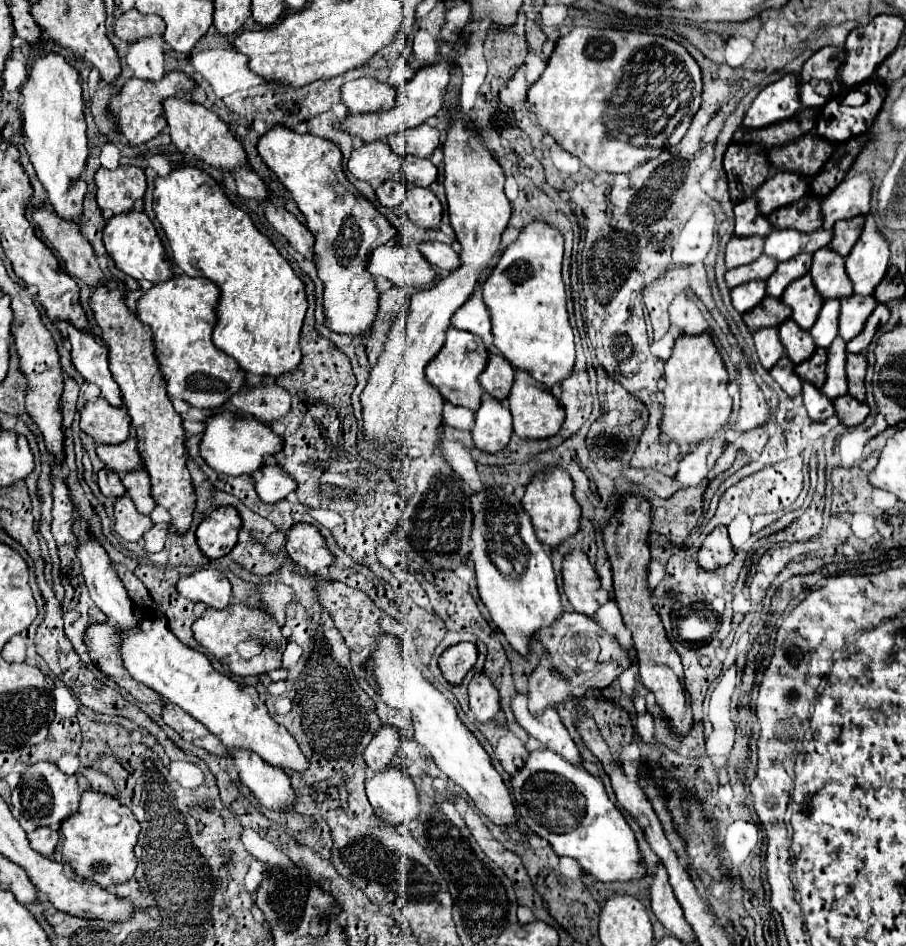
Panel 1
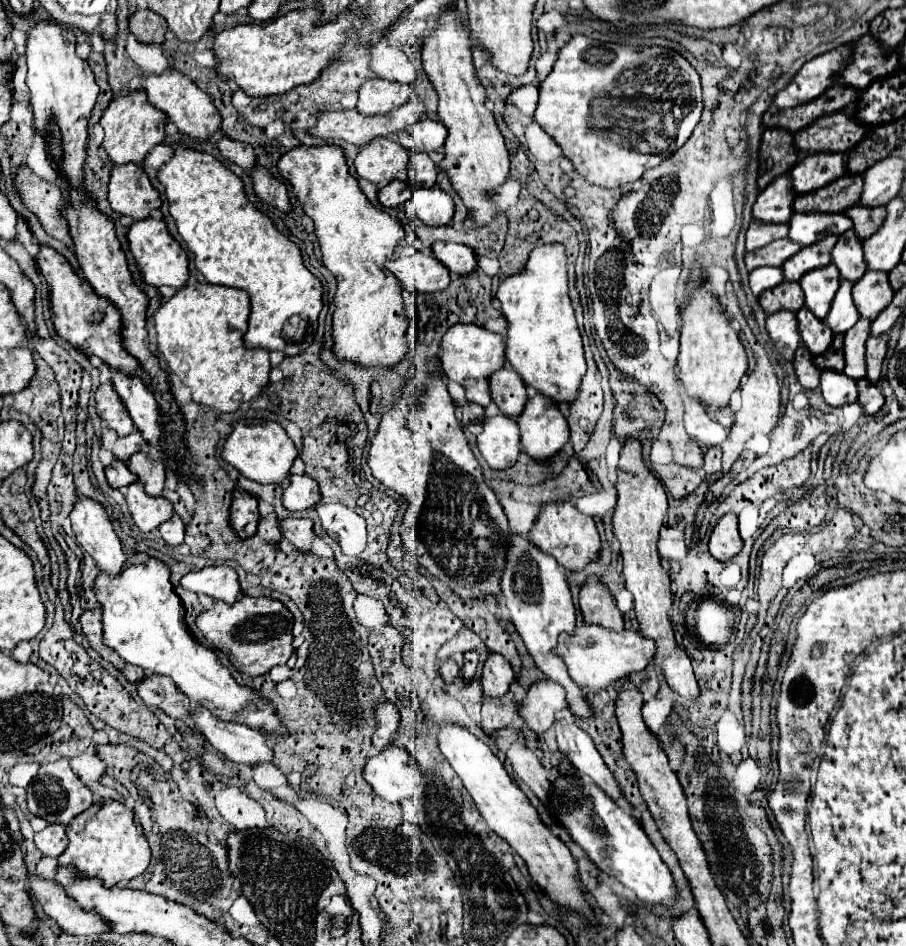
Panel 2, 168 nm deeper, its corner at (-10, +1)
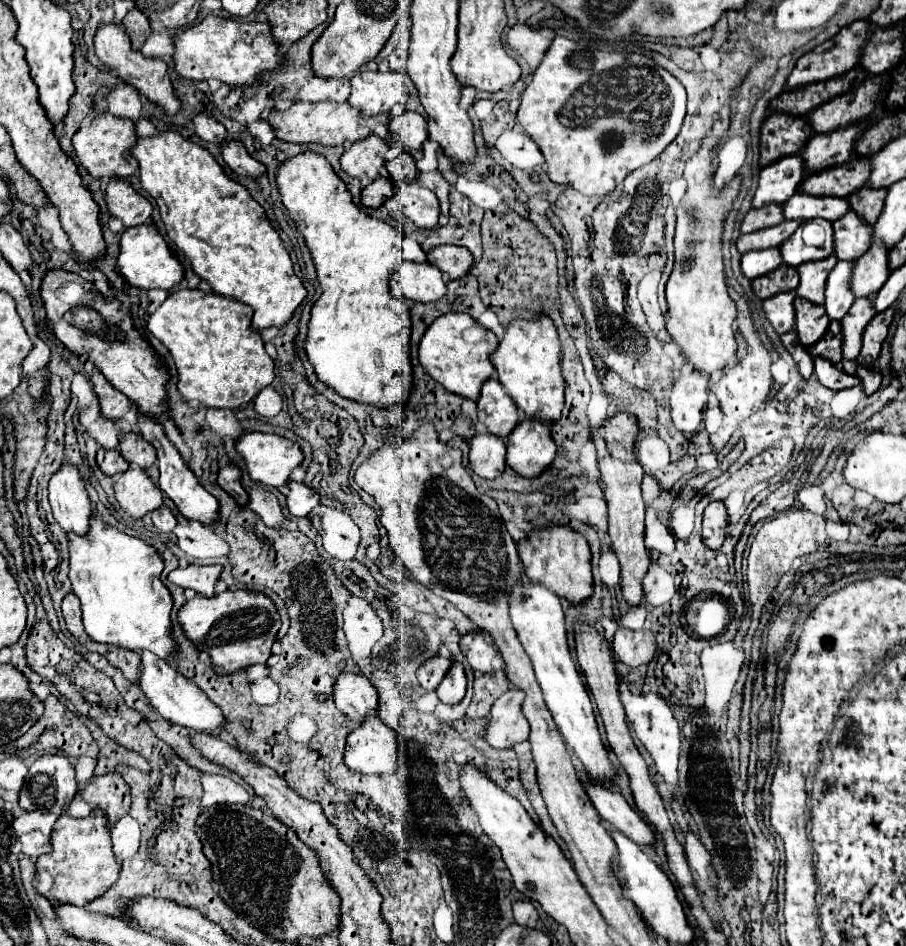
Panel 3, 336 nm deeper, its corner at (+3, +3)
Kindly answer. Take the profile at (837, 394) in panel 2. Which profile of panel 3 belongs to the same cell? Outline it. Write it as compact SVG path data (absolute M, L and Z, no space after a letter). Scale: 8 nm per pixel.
M815 360L815 376L825 388L835 390L835 392L857 386L861 382L857 376L849 376L843 370L827 364L827 360Z

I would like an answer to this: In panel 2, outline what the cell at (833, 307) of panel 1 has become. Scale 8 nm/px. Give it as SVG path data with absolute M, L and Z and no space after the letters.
M840 282L832 308L826 316L826 322L830 324L834 334L844 334L860 320L860 314L852 302L852 286L854 286L852 282Z

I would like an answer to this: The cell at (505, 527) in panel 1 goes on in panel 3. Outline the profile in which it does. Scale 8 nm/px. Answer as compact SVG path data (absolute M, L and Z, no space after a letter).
M521 582L513 588L509 594L509 616L513 622L513 628L517 630L517 636L531 658L537 682L543 690L545 704L561 730L569 750L577 756L577 760L583 764L587 774L605 784L611 786L611 780L615 776L615 770L607 758L607 750L601 742L591 700L589 694L581 682L581 676L571 660L569 646L567 646L567 630L563 620L563 608L559 602L559 596L555 596L549 588L545 588L539 582Z

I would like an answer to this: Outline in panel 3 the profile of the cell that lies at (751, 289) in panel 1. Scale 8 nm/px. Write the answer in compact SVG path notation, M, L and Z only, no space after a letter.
M771 248L771 252L751 252L741 258L741 272L747 280L765 276L779 266L779 248Z

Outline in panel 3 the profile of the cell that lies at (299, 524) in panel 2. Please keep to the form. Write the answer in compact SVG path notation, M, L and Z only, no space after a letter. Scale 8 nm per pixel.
M251 488L249 492L249 508L259 514L259 518L269 526L269 528L279 528L279 524L285 520L281 506L275 498L275 494L271 494L265 488Z

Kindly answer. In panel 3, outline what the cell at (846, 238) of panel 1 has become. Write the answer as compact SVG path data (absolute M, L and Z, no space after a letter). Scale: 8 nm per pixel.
M859 188L859 192L855 192L855 196L847 196L847 202L851 206L851 210L869 226L875 224L875 220L879 218L881 210L883 210L883 202L885 202L885 194L887 190L873 190L873 188Z

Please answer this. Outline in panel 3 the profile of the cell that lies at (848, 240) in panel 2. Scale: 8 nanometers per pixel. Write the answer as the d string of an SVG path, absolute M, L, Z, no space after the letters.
M847 212L843 218L833 222L835 230L835 256L837 260L855 262L859 260L871 246L871 226L863 224L853 216L855 212Z

